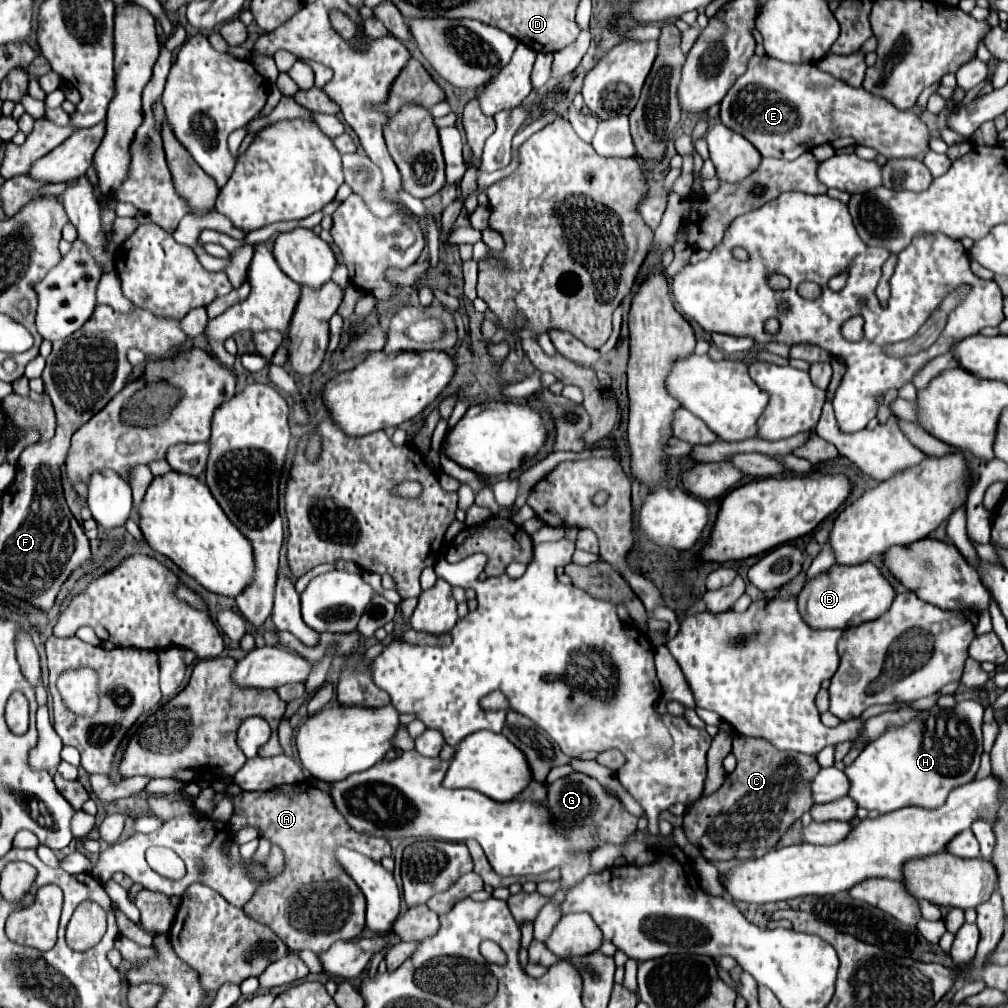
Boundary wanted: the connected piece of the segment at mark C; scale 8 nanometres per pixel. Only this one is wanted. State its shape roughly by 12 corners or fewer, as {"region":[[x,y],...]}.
{"region":[[734,735],[736,769],[684,817],[710,861],[772,849],[816,757]]}

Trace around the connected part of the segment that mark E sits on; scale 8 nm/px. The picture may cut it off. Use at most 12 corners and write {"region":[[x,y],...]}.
{"region":[[754,55],[720,121],[788,161],[854,137],[918,157],[928,127],[816,65]]}

